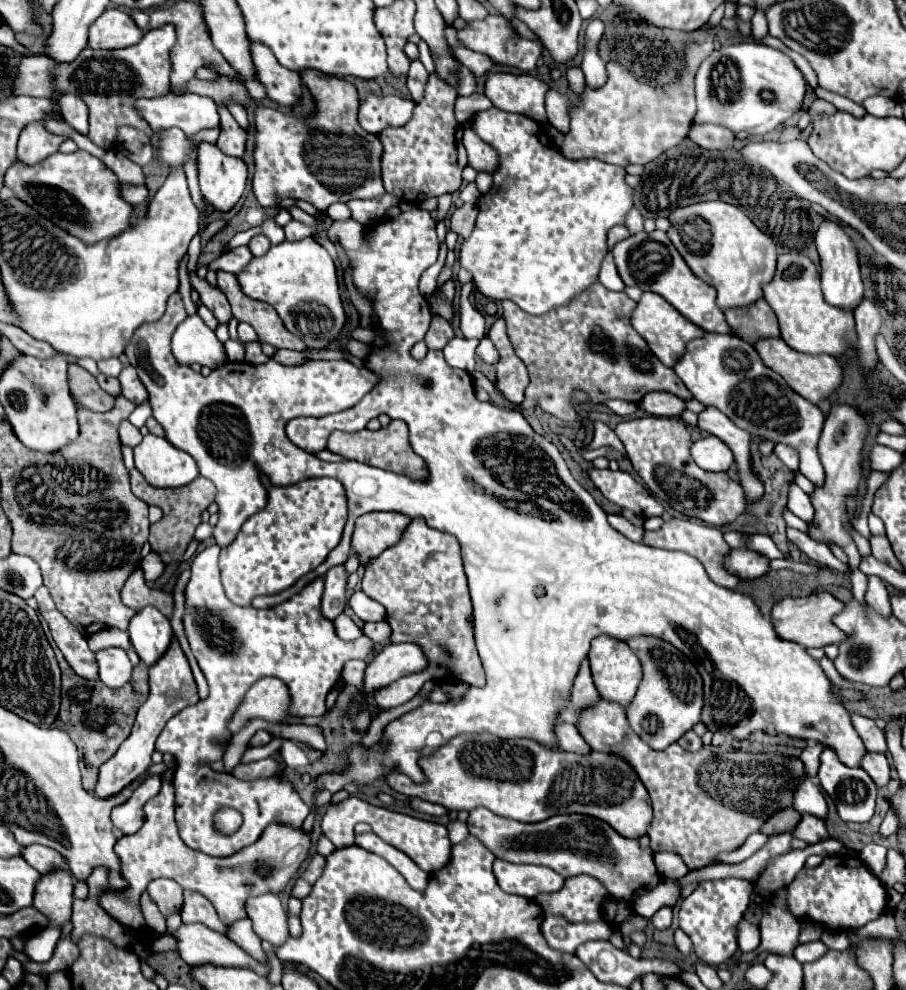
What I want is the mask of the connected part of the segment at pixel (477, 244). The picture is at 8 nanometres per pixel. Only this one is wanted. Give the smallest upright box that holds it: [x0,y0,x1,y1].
[460,108,634,314]

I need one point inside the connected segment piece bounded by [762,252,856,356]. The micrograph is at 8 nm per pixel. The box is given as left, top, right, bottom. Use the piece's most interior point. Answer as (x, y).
(808, 324)

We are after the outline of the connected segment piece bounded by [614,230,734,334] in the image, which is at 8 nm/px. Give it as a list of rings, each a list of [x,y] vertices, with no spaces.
[[[654,230],[650,234],[646,232],[640,232],[636,236],[630,236],[622,242],[618,242],[614,246],[614,258],[616,258],[616,266],[618,266],[618,274],[622,278],[622,282],[626,286],[638,286],[642,290],[648,290],[648,292],[656,292],[660,294],[664,300],[668,300],[682,316],[686,316],[692,324],[700,326],[704,332],[720,332],[720,334],[734,334],[734,330],[726,324],[724,320],[724,312],[716,306],[716,290],[700,280],[698,276],[692,274],[692,270],[688,268],[688,264],[684,262],[684,258],[676,252],[676,248],[672,248],[672,242],[670,242],[670,250],[668,250],[668,236],[666,232],[660,232],[660,230]]]

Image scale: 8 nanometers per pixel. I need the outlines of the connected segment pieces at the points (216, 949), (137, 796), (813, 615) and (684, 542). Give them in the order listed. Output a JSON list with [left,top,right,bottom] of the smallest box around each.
[[170,924,268,974],[112,774,162,836],[772,592,844,648],[642,518,740,590]]

